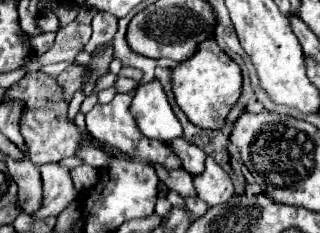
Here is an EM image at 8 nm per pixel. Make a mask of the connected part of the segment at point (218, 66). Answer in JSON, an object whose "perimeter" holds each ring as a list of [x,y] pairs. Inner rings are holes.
{"perimeter":[[[208,38],[200,48],[196,48],[192,58],[180,62],[172,70],[172,92],[176,104],[192,124],[200,128],[222,128],[228,112],[242,92],[240,66],[212,38]]]}

